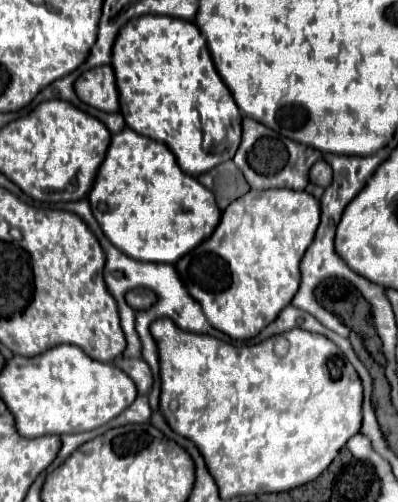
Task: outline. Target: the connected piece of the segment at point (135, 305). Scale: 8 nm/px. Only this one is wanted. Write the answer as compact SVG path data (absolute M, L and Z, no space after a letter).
M131 289L125 293L125 301L135 311L149 309L155 303L155 293L151 293L149 289Z

